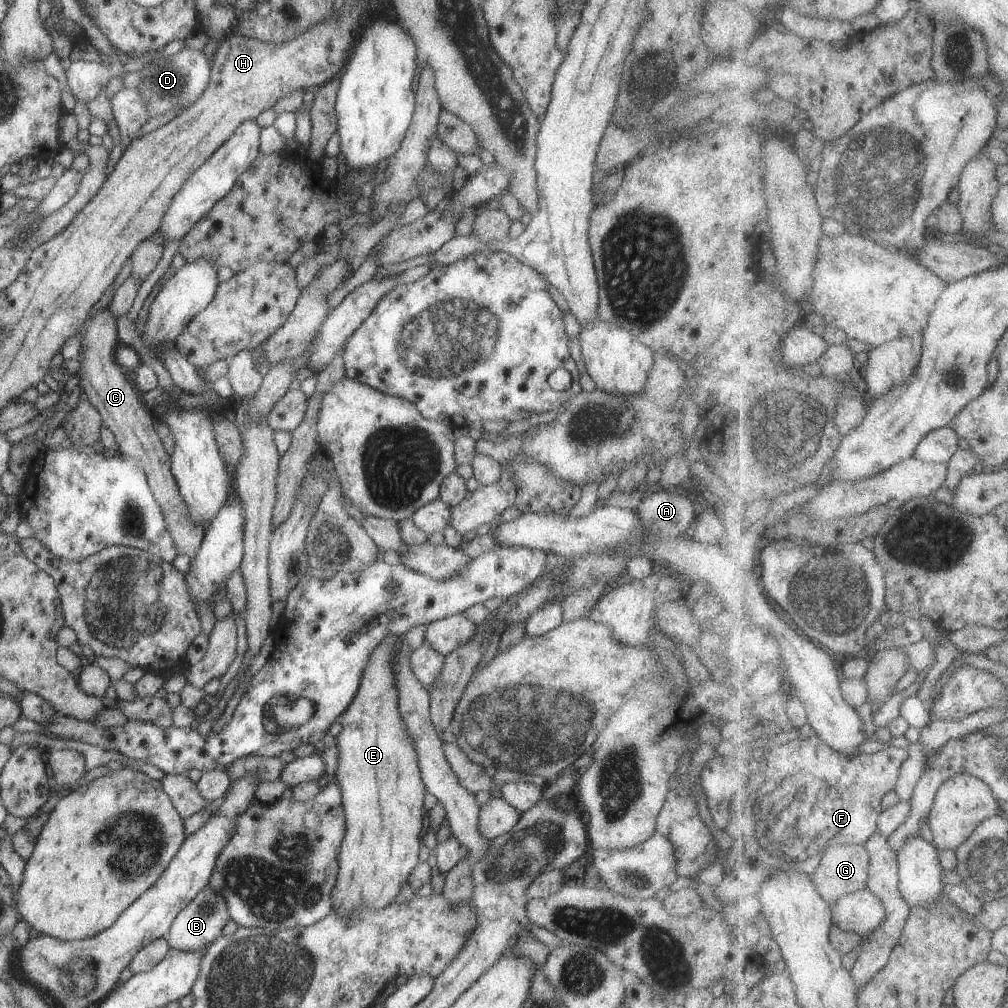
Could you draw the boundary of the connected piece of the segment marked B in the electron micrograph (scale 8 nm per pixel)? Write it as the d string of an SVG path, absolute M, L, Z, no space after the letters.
M206 885L194 897L194 900L176 915L166 934L166 939L171 948L184 950L184 952L196 952L196 950L207 948L211 942L214 942L221 935L222 928L228 924L228 920L230 916L228 916L228 906L226 906L224 896L220 896L218 892L214 892L210 886Z

